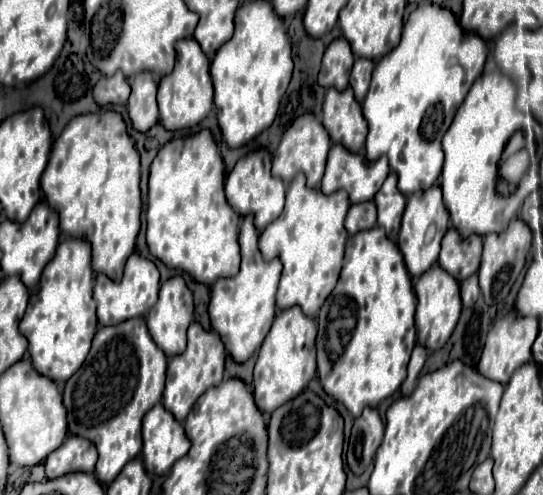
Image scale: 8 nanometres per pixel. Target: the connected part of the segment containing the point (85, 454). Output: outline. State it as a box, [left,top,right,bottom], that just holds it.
[46,435,98,479]

